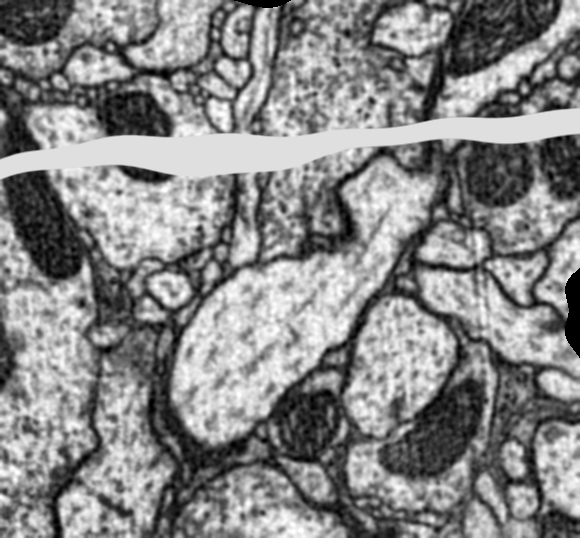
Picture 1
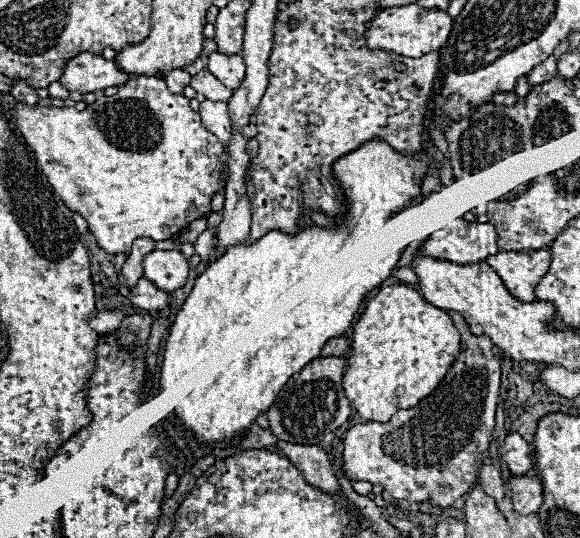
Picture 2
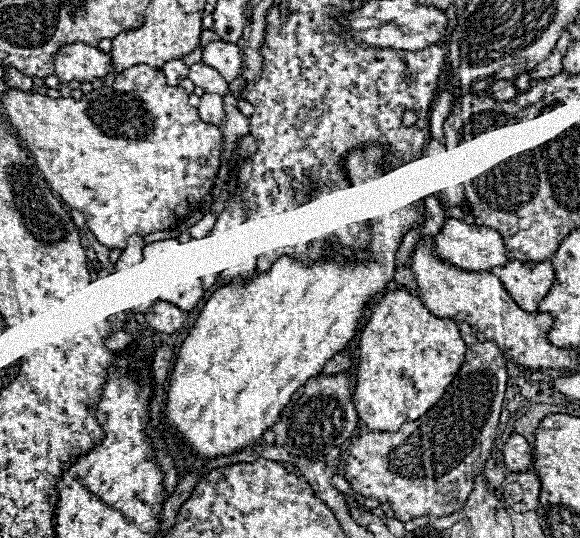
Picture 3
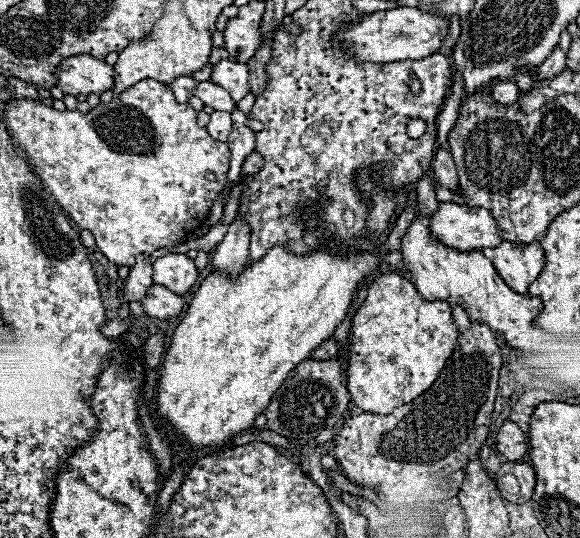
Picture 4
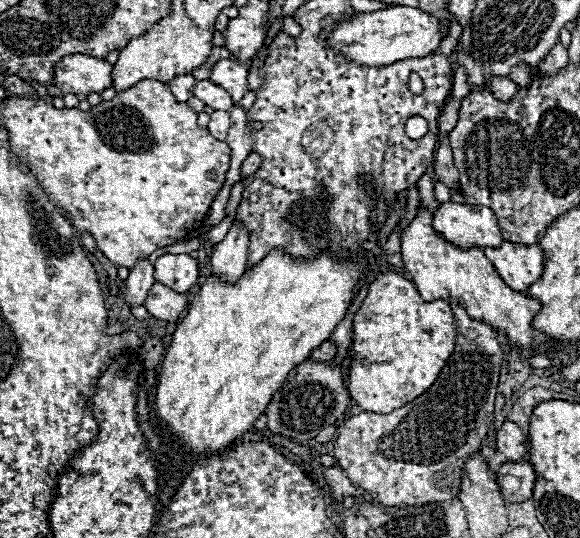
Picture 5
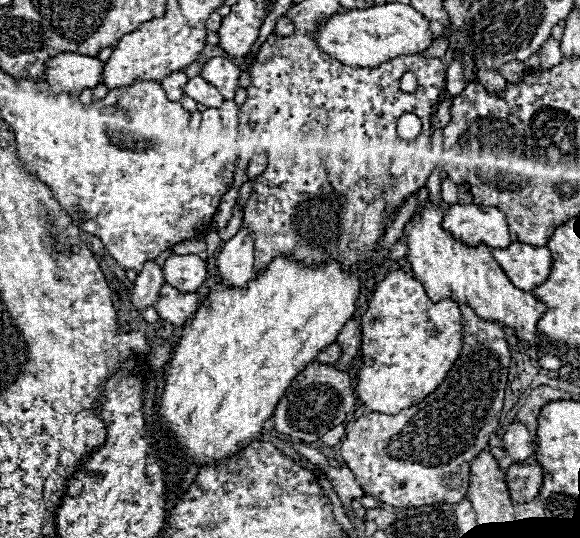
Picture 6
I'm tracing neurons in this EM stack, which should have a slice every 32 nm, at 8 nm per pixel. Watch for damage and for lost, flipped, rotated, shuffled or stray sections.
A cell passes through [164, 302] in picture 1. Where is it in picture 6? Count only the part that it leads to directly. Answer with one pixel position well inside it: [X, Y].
[188, 273]

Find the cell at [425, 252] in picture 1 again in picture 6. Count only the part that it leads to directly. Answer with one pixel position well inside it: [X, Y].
[471, 224]

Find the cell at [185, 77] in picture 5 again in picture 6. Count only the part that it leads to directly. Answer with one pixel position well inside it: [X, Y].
[175, 84]

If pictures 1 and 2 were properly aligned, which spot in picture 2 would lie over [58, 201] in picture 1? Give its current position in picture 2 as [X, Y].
[51, 183]

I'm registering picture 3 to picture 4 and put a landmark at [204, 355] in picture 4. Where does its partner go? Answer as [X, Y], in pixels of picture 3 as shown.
[212, 370]

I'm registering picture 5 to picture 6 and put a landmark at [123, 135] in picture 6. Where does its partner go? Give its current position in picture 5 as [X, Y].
[115, 136]

